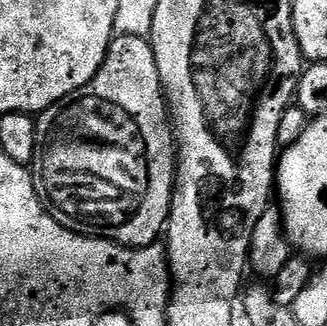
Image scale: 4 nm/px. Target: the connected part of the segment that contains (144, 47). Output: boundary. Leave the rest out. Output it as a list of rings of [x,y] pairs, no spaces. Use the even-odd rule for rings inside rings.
[[[116,35],[114,39],[112,39],[109,50],[107,51],[106,58],[104,58],[101,62],[101,66],[97,70],[97,74],[93,74],[91,81],[85,86],[81,86],[81,90],[77,90],[73,94],[69,94],[65,98],[61,98],[57,103],[55,103],[53,106],[49,106],[47,109],[51,111],[51,124],[49,124],[49,128],[45,126],[43,130],[41,130],[41,126],[35,126],[35,153],[33,154],[33,158],[31,159],[29,165],[31,181],[35,187],[35,193],[38,194],[39,200],[43,203],[44,210],[46,210],[47,213],[49,213],[51,217],[57,221],[58,224],[65,226],[65,230],[73,230],[82,236],[96,236],[97,239],[101,241],[117,238],[117,244],[121,243],[123,238],[139,238],[139,242],[150,242],[150,244],[156,243],[156,241],[158,241],[160,237],[164,235],[167,226],[167,216],[171,212],[171,196],[173,193],[175,193],[175,173],[177,171],[177,141],[175,139],[173,125],[169,119],[169,109],[167,107],[167,101],[163,95],[163,83],[159,77],[159,71],[157,70],[157,58],[155,57],[154,50],[151,49],[150,39],[145,36]]]

